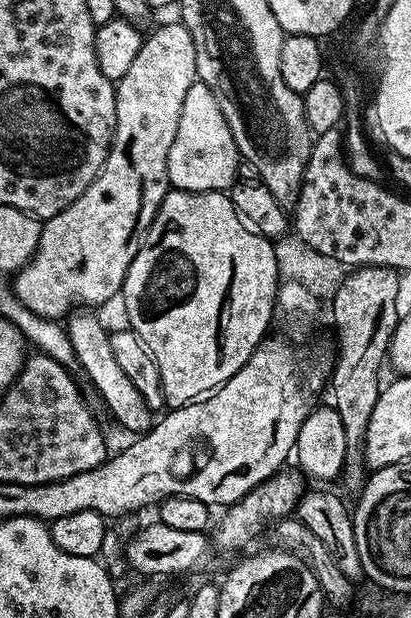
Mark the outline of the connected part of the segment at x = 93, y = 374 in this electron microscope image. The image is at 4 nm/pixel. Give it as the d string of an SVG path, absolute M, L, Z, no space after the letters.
M75 311L65 321L67 335L79 360L81 373L91 380L92 387L99 392L100 399L103 400L108 411L115 416L116 423L124 425L131 435L142 435L153 424L153 411L149 403L145 403L141 391L133 387L129 375L125 375L125 371L121 371L121 367L117 364L117 359L113 355L113 343L109 329L106 329L91 313L94 312Z

